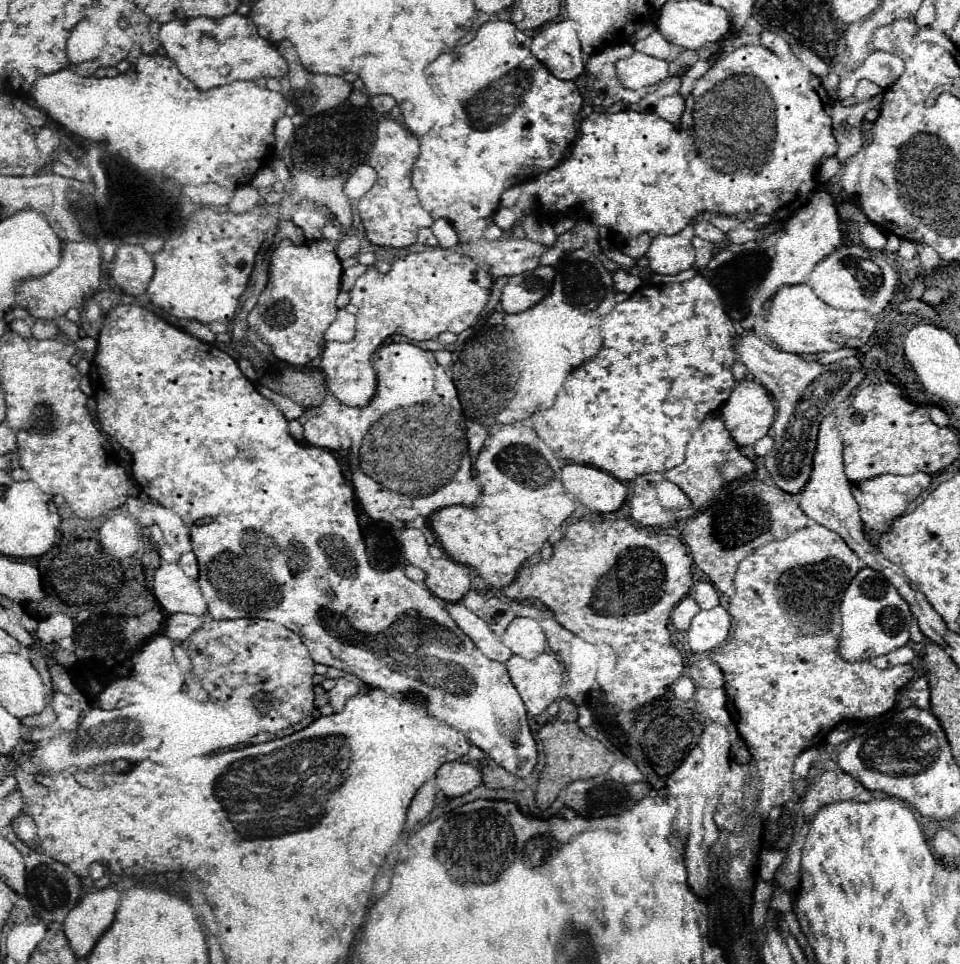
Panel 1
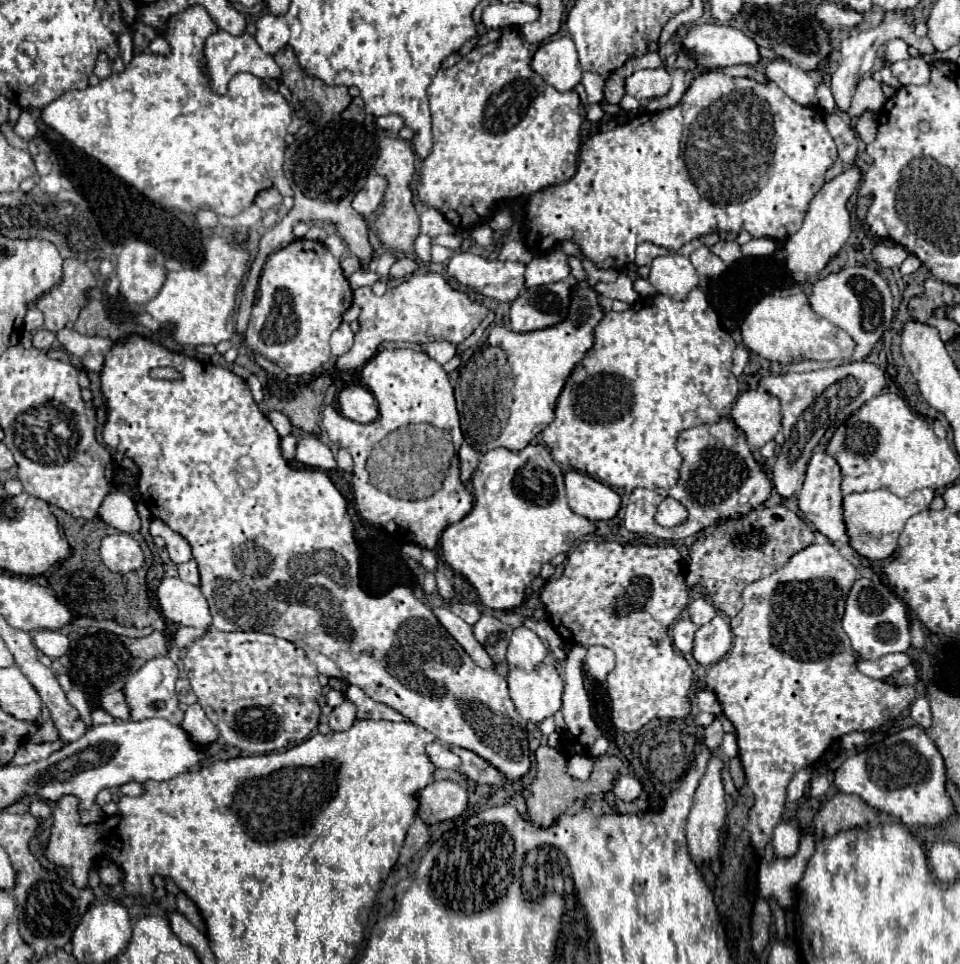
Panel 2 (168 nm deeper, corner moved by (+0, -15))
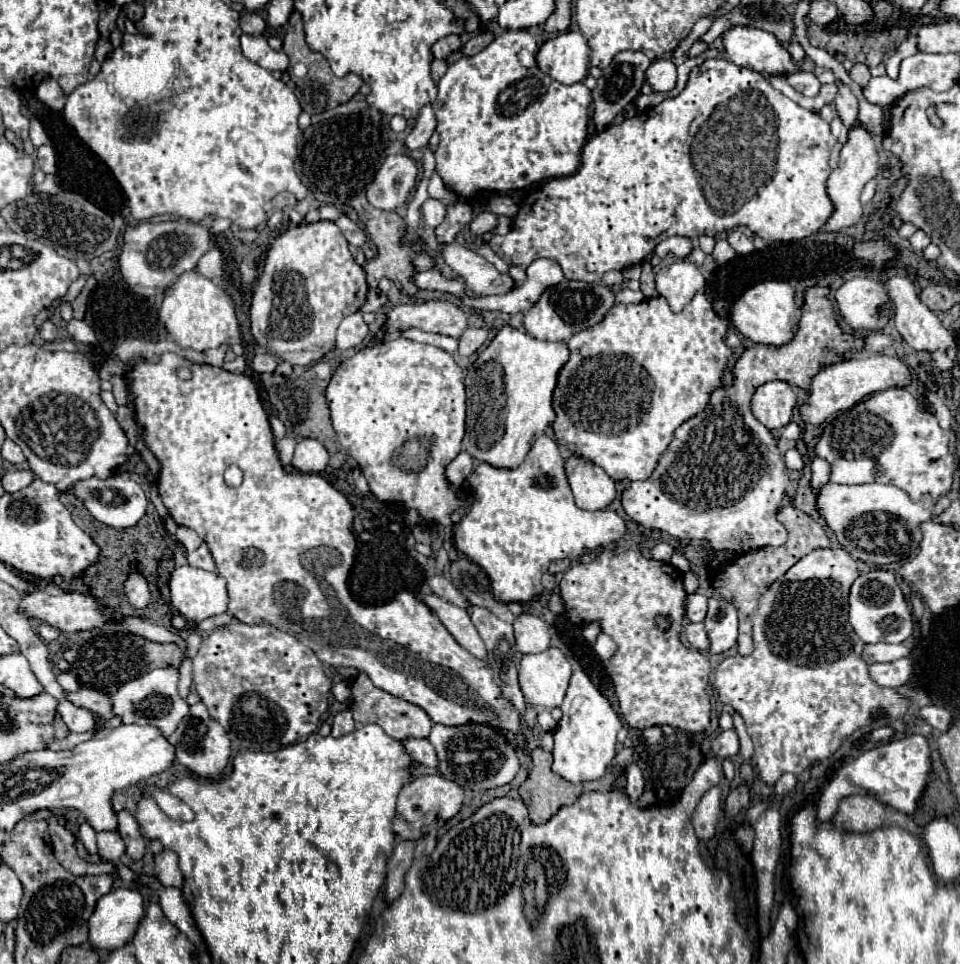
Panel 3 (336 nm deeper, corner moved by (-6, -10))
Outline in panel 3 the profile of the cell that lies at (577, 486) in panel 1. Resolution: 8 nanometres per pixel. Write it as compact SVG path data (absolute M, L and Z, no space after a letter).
M572 455L566 459L566 475L576 497L576 505L584 511L606 509L616 497L614 479L582 457Z

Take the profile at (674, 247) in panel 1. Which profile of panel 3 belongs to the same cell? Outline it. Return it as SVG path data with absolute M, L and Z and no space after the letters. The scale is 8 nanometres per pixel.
M676 259L656 273L656 289L668 299L672 311L682 311L682 307L704 289L704 277L692 261Z

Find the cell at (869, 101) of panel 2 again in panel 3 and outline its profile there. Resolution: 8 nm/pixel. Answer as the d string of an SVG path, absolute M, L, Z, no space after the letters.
M856 63L856 65L850 69L850 79L852 79L854 83L858 83L860 87L866 87L868 81L872 79L872 75L870 75L870 69L868 69L864 63Z

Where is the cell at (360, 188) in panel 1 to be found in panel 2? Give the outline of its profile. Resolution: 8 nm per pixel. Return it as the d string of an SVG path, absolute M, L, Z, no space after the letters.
M370 176L370 178L366 180L364 188L356 194L356 198L354 198L354 202L352 202L354 210L360 212L362 216L374 214L374 212L380 208L380 204L382 204L382 196L384 196L386 188L388 188L388 182L386 182L384 178L380 178L380 176Z

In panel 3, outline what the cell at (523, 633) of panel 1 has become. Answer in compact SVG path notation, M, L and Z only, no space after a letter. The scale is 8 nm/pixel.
M518 615L514 621L516 633L516 647L520 653L542 653L550 647L550 633L548 623L536 615Z

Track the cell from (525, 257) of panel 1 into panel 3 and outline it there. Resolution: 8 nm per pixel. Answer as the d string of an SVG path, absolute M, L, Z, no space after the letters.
M456 241L446 245L442 255L448 267L460 279L464 279L466 287L470 287L478 295L502 295L516 287L514 279L508 273L500 273L484 257L476 255L474 251Z

